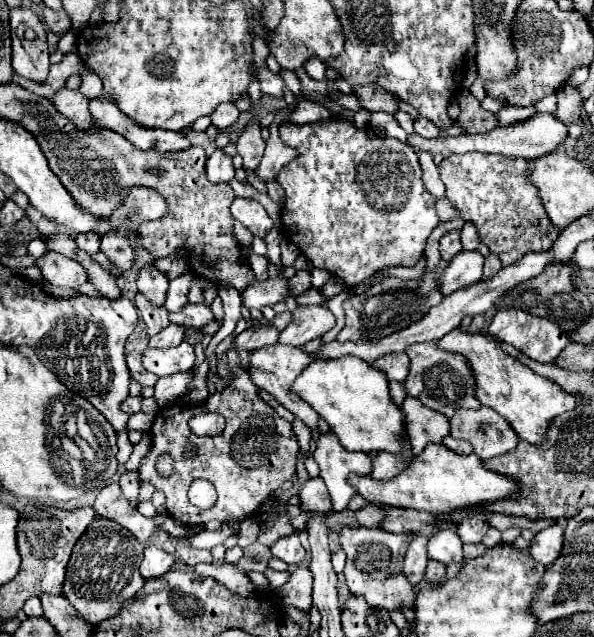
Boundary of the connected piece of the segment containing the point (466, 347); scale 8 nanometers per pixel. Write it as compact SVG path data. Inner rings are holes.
M452 329L448 335L444 335L438 341L438 347L448 353L462 355L474 375L476 381L476 399L482 405L488 405L496 413L500 413L516 431L516 435L528 443L540 443L544 439L544 431L548 429L548 423L564 413L572 411L576 407L576 397L566 393L558 383L536 375L530 367L522 365L516 357L508 355L496 341L492 341L486 333L470 333Z

